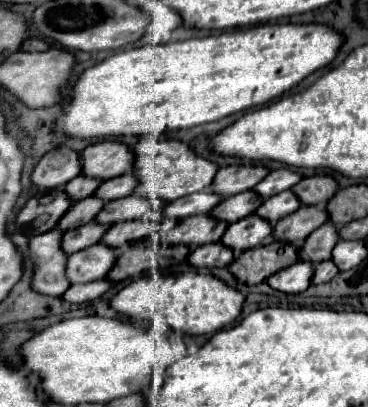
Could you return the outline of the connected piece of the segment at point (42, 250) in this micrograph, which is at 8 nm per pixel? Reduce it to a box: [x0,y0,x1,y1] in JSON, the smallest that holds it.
[30,231,70,297]

